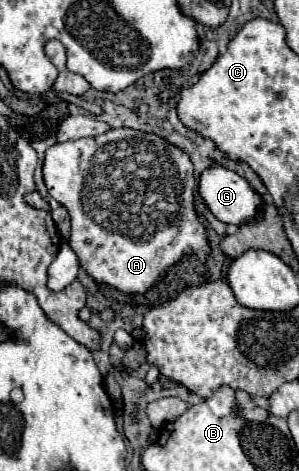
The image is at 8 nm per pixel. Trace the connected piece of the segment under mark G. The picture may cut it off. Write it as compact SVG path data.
M213 165L201 173L199 197L219 221L231 225L257 219L261 207L261 197L249 183L221 165Z

